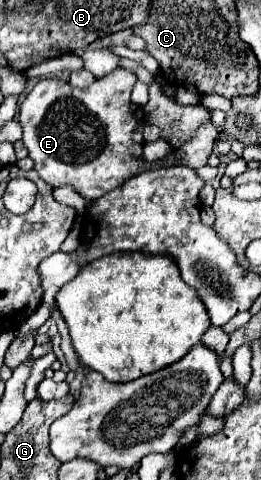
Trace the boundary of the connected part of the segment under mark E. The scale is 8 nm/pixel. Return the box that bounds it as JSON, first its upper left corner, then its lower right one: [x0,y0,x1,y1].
[20,70,146,200]

